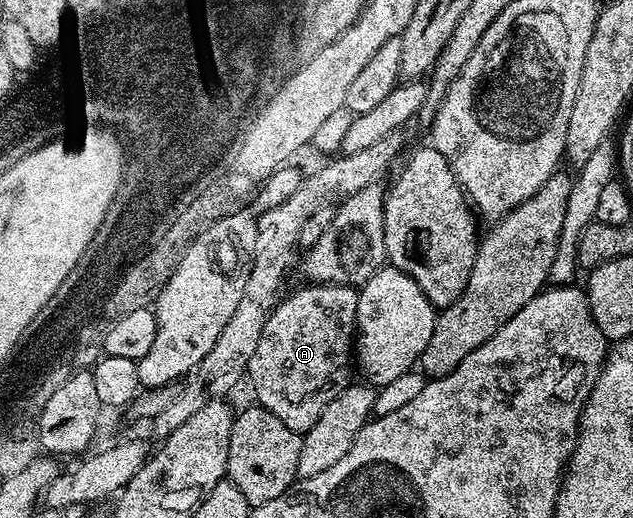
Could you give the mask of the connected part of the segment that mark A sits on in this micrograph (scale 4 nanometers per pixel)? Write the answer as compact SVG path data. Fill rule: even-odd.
M315 283L305 284L305 289L296 289L288 298L277 300L273 310L269 313L266 323L262 327L262 335L258 335L258 347L254 347L254 355L250 355L250 363L248 364L247 380L252 380L252 389L256 392L255 404L261 409L270 411L274 415L278 415L278 419L282 419L282 423L286 423L286 427L290 427L295 433L304 434L307 429L314 427L314 423L318 419L318 415L322 415L322 411L326 411L326 403L330 403L330 399L337 397L348 384L348 365L354 361L354 334L356 332L356 312L358 311L359 292L350 285L317 285Z

